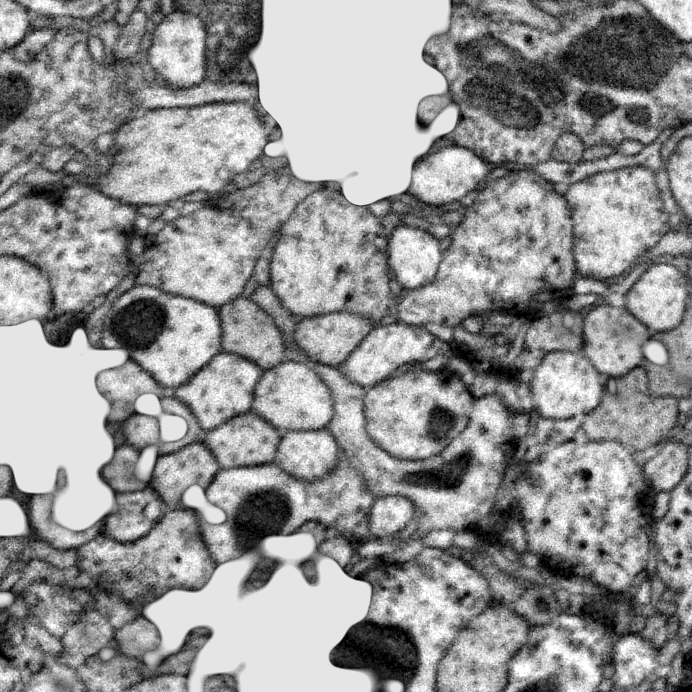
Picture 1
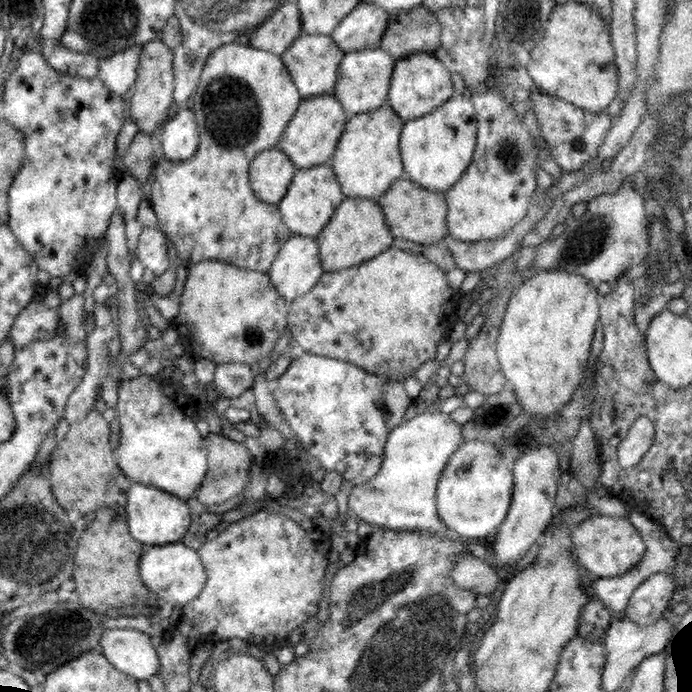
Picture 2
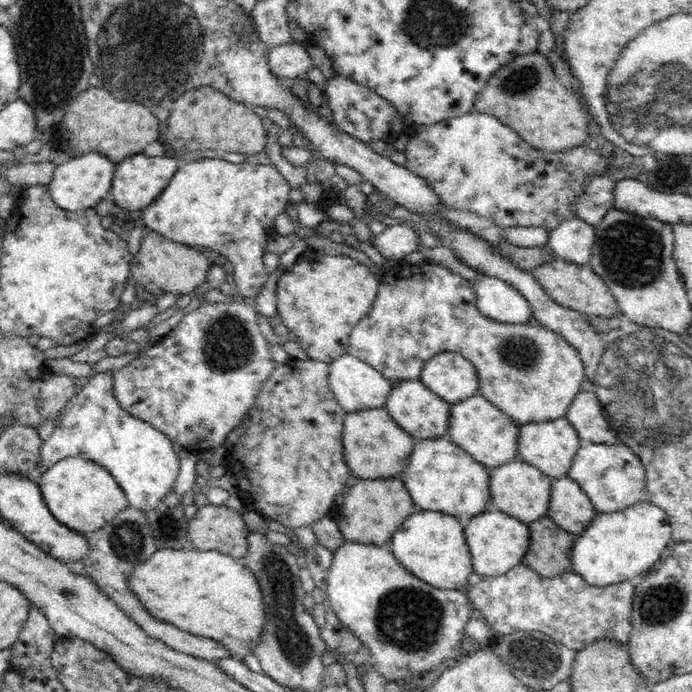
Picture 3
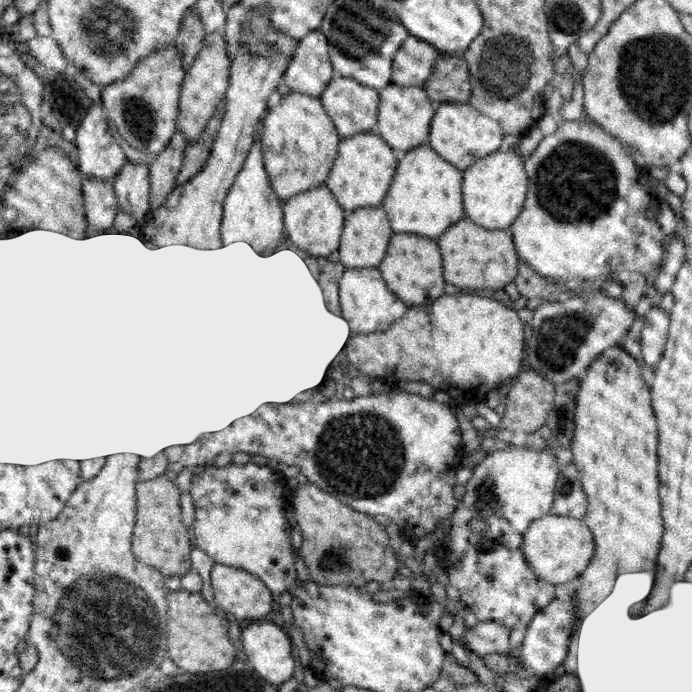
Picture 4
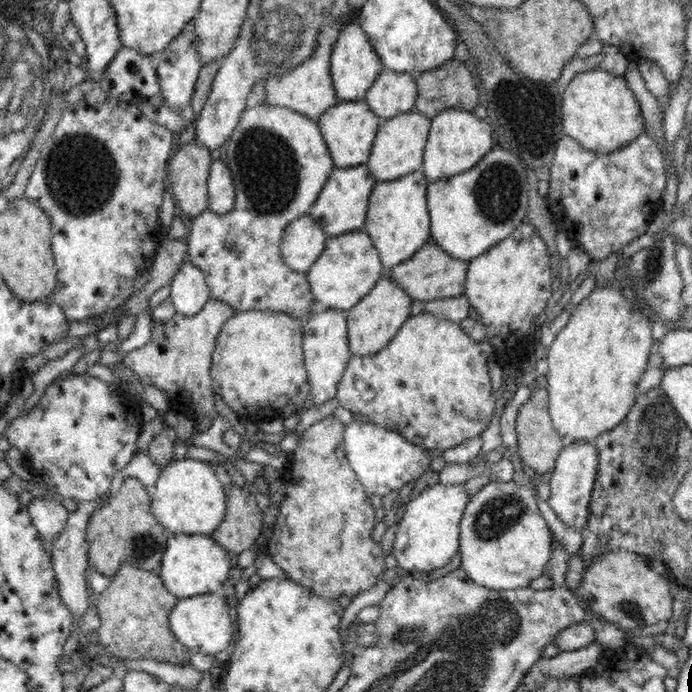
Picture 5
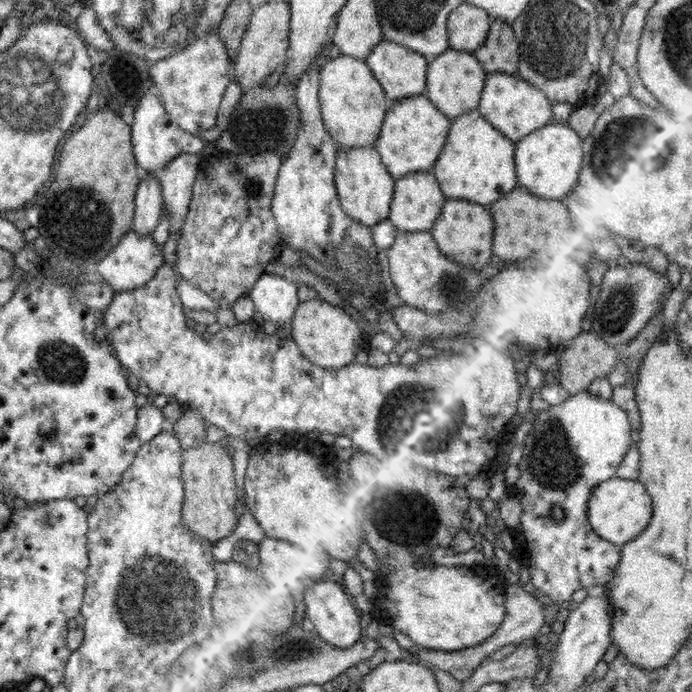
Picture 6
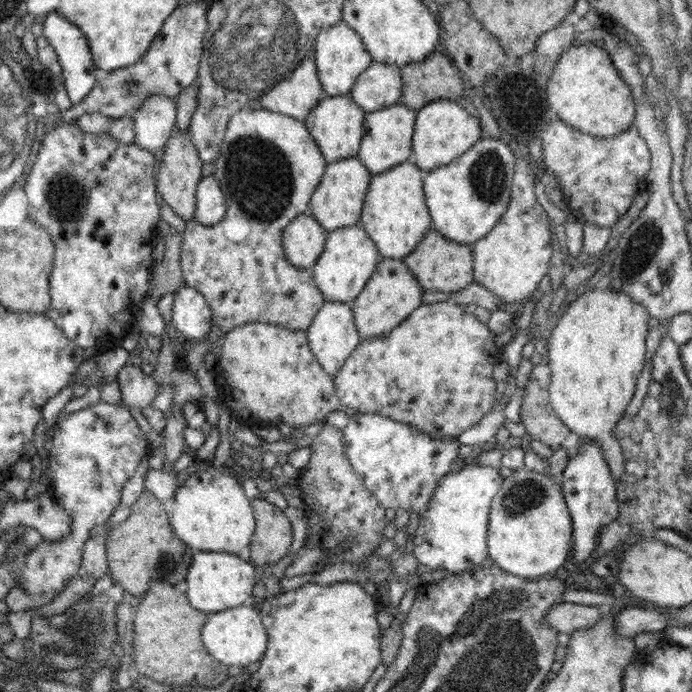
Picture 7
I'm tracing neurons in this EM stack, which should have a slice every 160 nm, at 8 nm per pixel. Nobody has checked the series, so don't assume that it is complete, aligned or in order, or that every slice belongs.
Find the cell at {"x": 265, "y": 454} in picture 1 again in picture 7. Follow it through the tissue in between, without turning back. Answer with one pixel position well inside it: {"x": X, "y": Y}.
{"x": 338, "y": 202}

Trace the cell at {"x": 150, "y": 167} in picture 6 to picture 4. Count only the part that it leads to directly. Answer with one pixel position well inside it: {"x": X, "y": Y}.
{"x": 99, "y": 156}

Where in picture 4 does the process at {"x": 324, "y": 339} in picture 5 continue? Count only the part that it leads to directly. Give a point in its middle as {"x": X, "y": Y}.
{"x": 367, "y": 306}

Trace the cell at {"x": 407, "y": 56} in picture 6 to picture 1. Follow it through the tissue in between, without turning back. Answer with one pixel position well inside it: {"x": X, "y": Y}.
{"x": 179, "y": 478}

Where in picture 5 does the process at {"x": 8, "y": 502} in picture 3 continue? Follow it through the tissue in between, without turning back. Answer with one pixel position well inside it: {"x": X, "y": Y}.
{"x": 572, "y": 484}

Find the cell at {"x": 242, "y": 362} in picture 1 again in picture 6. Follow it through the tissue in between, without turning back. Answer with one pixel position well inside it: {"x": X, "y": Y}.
{"x": 478, "y": 166}

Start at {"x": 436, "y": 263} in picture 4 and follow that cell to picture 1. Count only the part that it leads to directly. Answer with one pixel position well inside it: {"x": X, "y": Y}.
{"x": 329, "y": 338}

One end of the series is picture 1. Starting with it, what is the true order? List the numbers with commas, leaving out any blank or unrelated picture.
1, 5, 7, 2, 3, 4, 6

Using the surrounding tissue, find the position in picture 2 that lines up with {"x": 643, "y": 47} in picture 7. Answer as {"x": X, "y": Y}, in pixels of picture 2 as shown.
{"x": 620, "y": 15}

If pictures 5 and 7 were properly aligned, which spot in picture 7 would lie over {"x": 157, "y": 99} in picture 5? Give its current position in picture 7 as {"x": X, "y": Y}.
{"x": 136, "y": 116}

